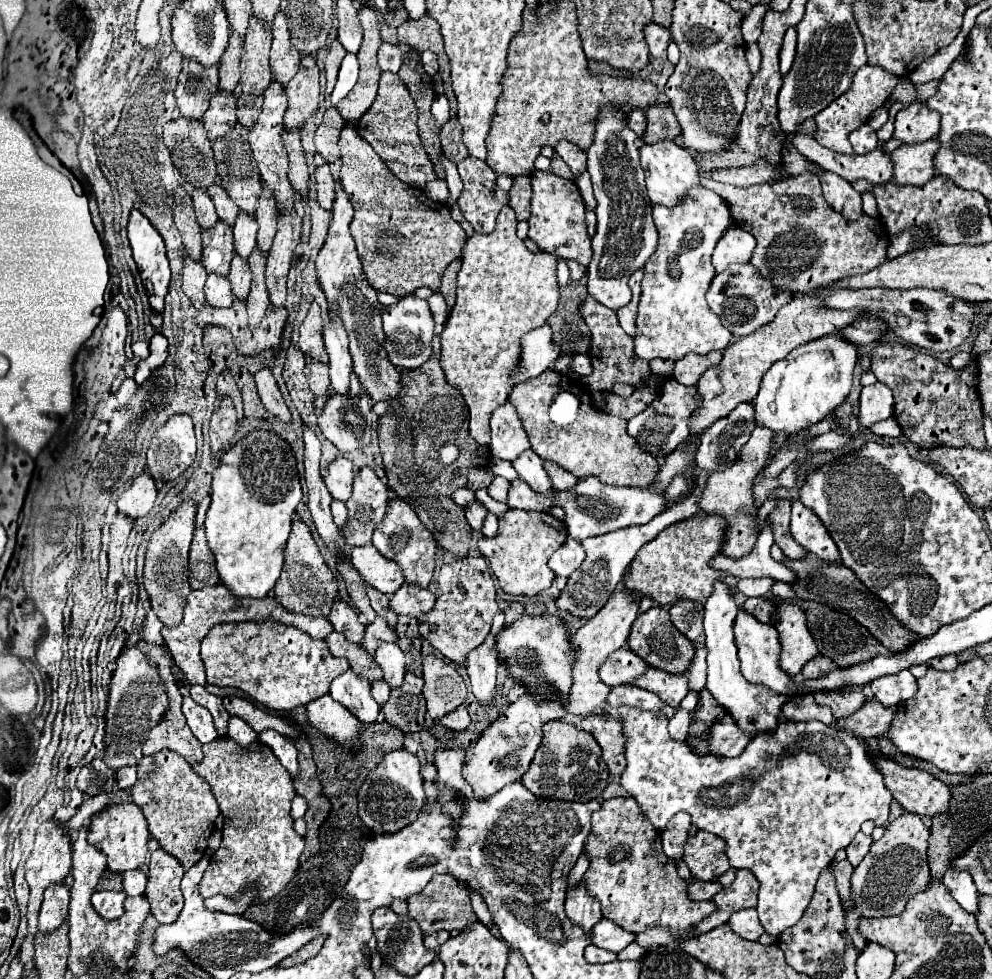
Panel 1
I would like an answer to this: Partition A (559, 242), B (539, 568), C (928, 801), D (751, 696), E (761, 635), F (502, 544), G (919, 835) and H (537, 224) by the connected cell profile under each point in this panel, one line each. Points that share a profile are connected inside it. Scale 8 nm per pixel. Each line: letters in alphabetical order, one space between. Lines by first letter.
A H
B F
C
D
E
G

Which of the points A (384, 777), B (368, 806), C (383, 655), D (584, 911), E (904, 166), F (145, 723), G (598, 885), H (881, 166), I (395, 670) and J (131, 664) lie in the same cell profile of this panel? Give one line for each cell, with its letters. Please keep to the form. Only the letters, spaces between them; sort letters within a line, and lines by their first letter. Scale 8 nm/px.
A B
C I
D
E
F J
G
H

